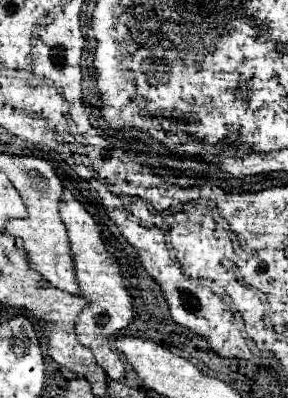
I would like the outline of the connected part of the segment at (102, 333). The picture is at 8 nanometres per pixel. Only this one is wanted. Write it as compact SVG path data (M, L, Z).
M63 188L59 212L61 212L61 222L67 228L69 248L71 248L71 256L73 256L73 268L75 268L79 292L87 300L87 306L83 308L79 318L75 320L77 340L95 354L97 364L107 370L107 376L117 380L125 374L125 366L123 366L119 354L113 350L111 340L119 330L123 330L133 320L133 316L131 316L131 296L125 288L125 278L121 274L121 268L117 264L115 256L105 250L105 246L103 246L103 242L97 234L95 220L73 198L73 194L67 188Z

